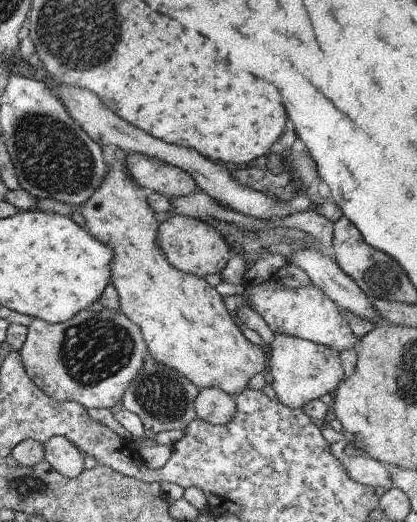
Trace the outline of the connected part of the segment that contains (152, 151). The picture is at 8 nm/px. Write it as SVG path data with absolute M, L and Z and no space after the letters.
M59 84L57 86L57 98L61 100L61 104L65 106L65 110L69 112L69 116L73 118L75 124L81 126L81 130L91 138L95 140L101 148L105 146L115 146L117 150L123 150L123 152L129 152L129 154L145 154L145 156L153 156L153 158L159 158L163 160L165 164L171 164L171 166L177 166L185 172L189 172L195 182L197 182L197 188L199 192L205 192L209 194L219 206L223 206L225 210L229 210L231 214L239 212L243 216L251 216L251 218L257 218L257 220L271 220L271 218L287 218L287 216L293 216L297 212L307 212L311 210L311 200L305 196L305 194L297 194L293 196L291 200L283 202L283 200L277 200L277 198L271 198L267 196L265 192L257 192L253 188L247 188L243 186L239 180L233 178L233 172L225 168L225 164L219 164L219 162L213 162L213 160L207 160L203 154L197 154L193 148L181 148L181 146L175 146L175 144L165 144L161 140L155 140L151 138L149 134L141 132L139 128L123 122L119 116L115 116L111 110L105 108L105 104L99 102L99 98L95 96L95 92L89 92L89 90L83 90L83 88L77 88L77 86L67 86L67 84Z

